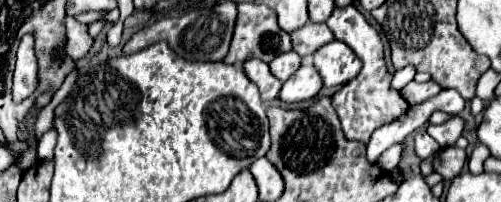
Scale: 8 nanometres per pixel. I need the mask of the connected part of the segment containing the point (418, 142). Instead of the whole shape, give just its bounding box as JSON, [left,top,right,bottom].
[414,130,438,160]

